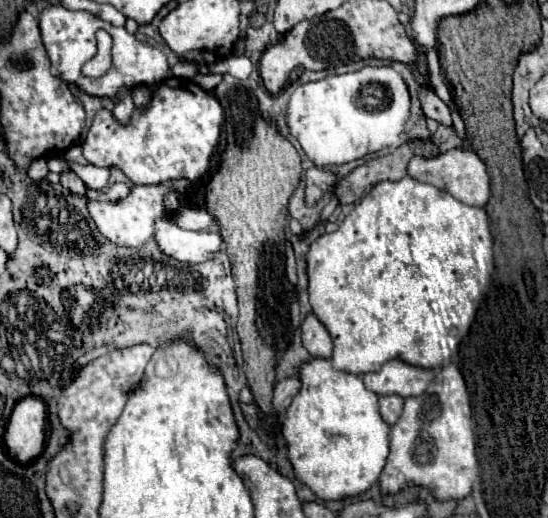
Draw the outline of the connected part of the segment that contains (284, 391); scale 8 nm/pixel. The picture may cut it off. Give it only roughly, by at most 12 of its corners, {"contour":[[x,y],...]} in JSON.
{"contour":[[297,374],[275,384],[273,408],[285,416],[287,406],[299,394]]}

